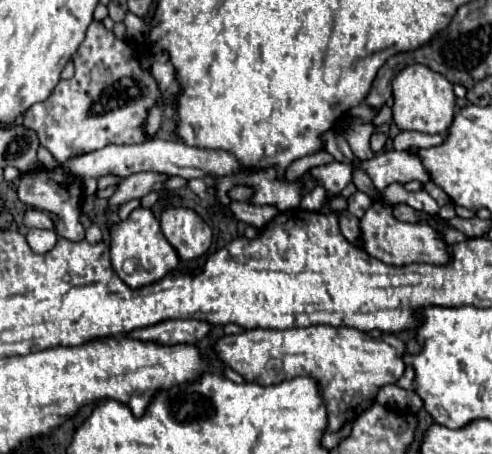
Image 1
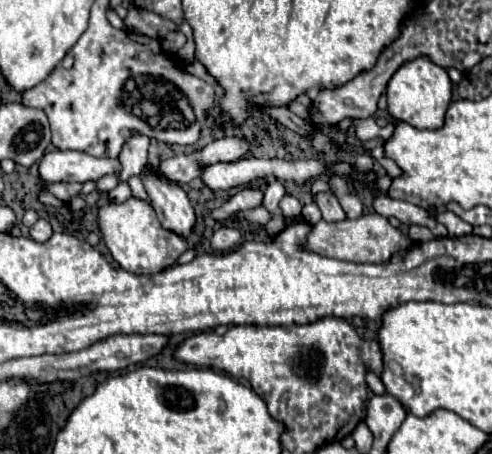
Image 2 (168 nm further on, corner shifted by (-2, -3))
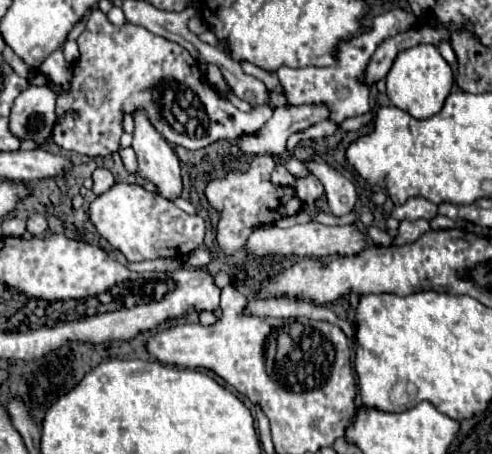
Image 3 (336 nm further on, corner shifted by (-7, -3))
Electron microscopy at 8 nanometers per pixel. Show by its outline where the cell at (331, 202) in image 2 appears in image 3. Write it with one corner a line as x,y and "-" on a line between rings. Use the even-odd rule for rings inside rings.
315,175
295,177
295,191
305,203
313,203
323,197
323,185
319,183
319,179
315,179

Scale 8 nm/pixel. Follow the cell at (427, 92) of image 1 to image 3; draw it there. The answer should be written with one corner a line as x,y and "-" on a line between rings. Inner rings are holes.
421,43
409,47
407,51
399,51
385,81
387,81
387,97
395,107
411,113
417,119
427,119
441,111
447,95
451,93
453,71
435,45

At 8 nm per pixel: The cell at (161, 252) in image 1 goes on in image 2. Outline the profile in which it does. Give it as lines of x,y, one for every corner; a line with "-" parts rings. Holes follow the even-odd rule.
130,197
124,203
108,203
98,213
98,225
106,247
112,253
112,259
126,271
134,275
154,275
154,271
164,271
174,265
178,257
188,249
186,239
178,237
172,231
162,229
158,223
156,211
148,201

